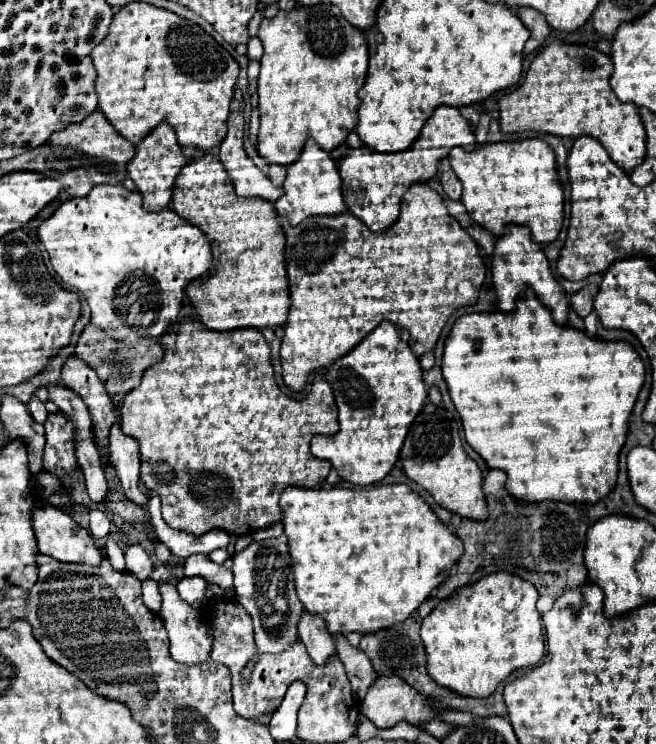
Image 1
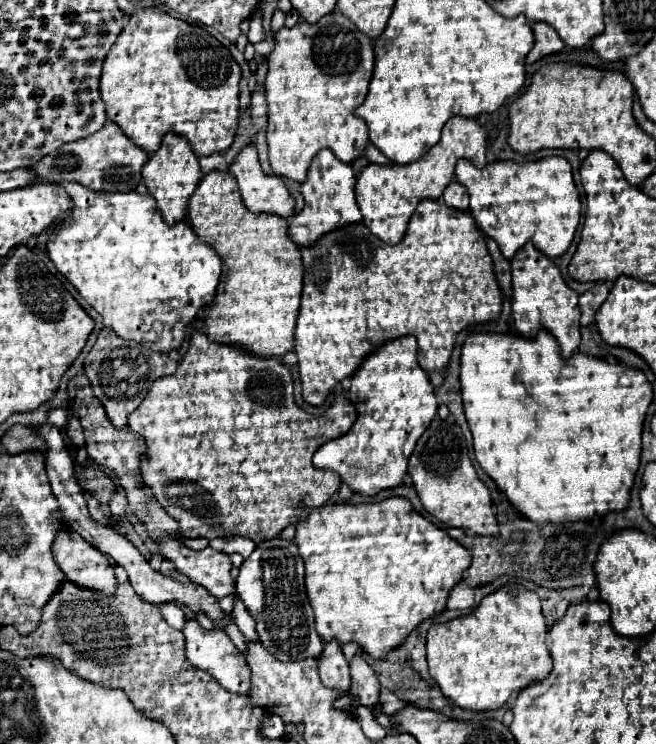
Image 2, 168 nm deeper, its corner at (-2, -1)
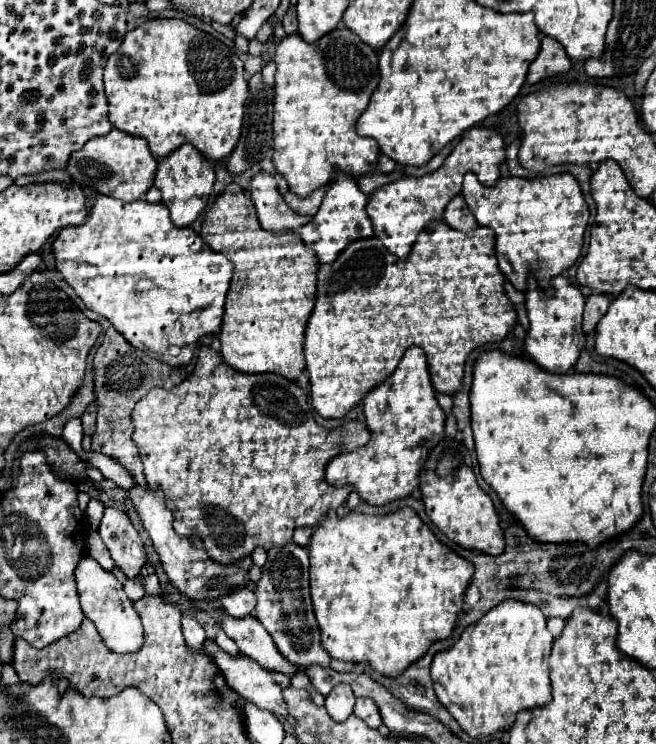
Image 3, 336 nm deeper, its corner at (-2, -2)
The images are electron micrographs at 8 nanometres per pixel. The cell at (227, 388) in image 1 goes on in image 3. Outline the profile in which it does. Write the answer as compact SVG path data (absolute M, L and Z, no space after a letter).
M209 346L199 348L199 356L197 356L197 364L195 364L193 372L179 386L175 386L171 390L155 388L149 394L145 394L137 402L131 420L133 420L133 426L135 426L133 442L137 444L139 454L141 454L141 462L145 466L145 480L151 488L161 488L163 490L167 508L173 512L173 528L181 536L197 534L203 540L209 556L213 560L221 562L221 564L231 564L233 560L241 560L241 558L249 556L255 546L271 548L271 546L277 546L277 544L287 544L287 542L291 542L291 536L293 536L295 528L313 528L327 514L327 510L337 510L341 504L345 504L345 500L347 500L347 496L353 488L351 486L343 486L343 488L329 486L323 478L325 464L331 460L331 456L337 456L337 454L347 452L347 450L355 450L355 448L369 442L369 428L367 428L365 422L347 420L343 426L337 428L337 432L331 432L331 430L319 426L313 420L311 408L307 404L307 398L303 398L301 386L297 386L295 382L291 382L283 376L277 376L273 372L265 372L265 374L239 372L239 370L231 368L227 362L223 362L219 358L219 354L215 350L211 350Z

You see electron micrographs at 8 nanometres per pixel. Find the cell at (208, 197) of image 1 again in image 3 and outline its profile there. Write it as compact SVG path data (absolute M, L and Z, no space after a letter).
M245 192L219 194L205 212L201 236L234 265L221 332L205 335L218 336L219 333L223 360L239 372L275 372L297 380L305 368L303 330L315 302L315 252L303 246L297 232L263 230L253 202Z

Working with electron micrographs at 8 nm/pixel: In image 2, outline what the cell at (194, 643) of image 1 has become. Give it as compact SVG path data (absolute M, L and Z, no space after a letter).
M187 621L183 627L185 635L185 647L187 647L187 659L199 667L209 671L221 685L225 685L227 691L247 695L251 689L251 671L247 669L247 661L243 661L243 653L233 645L229 635L221 629L215 629L215 633L207 633L199 627L197 621Z

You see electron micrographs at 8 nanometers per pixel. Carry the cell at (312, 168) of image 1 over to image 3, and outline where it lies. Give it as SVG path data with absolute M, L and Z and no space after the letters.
M335 170L333 180L327 184L327 190L317 214L311 218L311 222L299 228L299 236L303 238L305 246L317 254L321 264L333 262L349 242L357 238L367 238L373 234L371 220L367 218L367 212L365 212L365 204L367 204L367 194L361 192L357 180L353 176L347 176L341 170Z

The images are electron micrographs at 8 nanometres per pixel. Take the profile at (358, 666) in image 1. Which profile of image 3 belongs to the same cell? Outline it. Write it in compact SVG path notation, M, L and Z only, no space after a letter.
M357 698L355 716L359 716L369 728L379 728L381 726L379 708L375 706L375 702L371 698Z

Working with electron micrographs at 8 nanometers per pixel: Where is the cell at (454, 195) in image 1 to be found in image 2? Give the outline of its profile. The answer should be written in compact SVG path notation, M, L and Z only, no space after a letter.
M451 181L449 187L445 189L443 193L443 203L451 209L459 209L459 211L469 211L469 197L467 197L467 189L457 183L457 181Z

